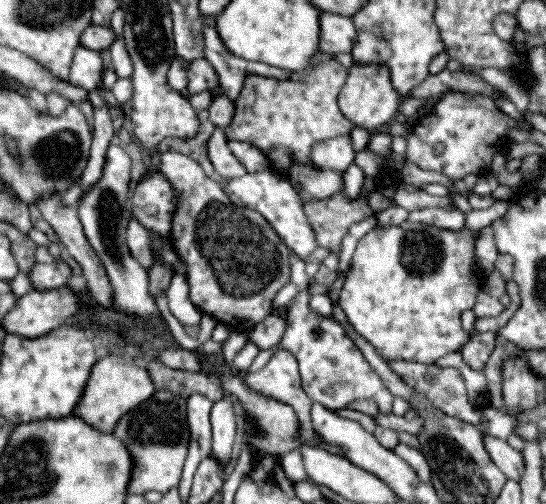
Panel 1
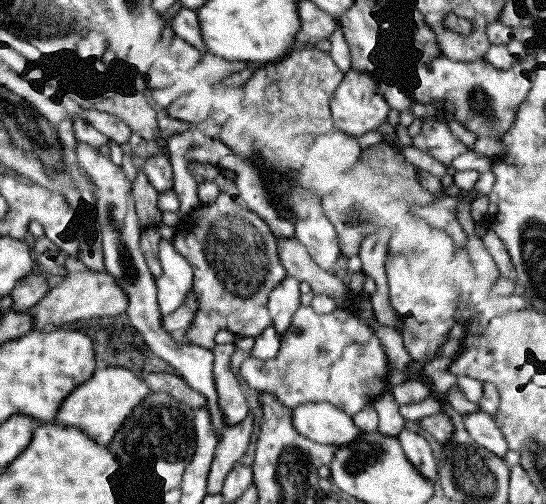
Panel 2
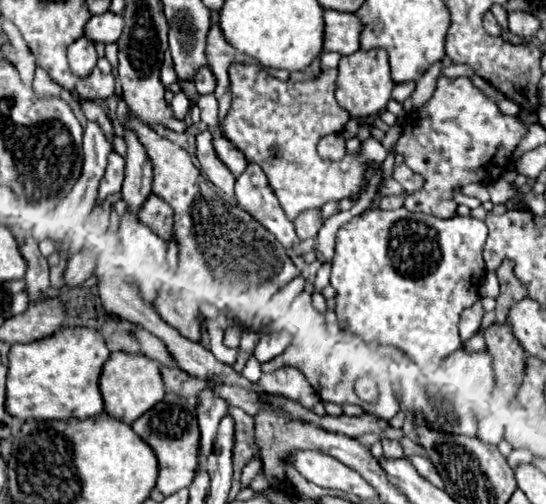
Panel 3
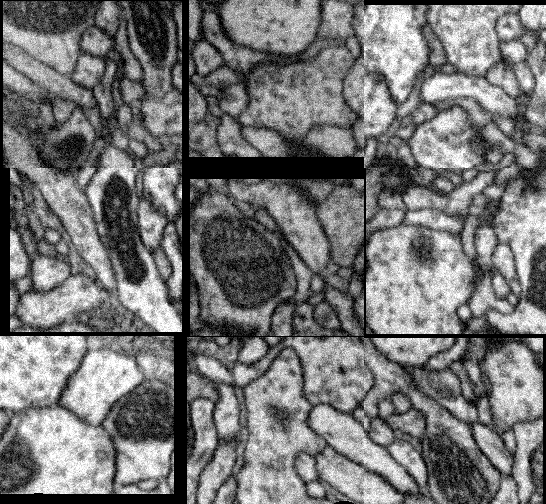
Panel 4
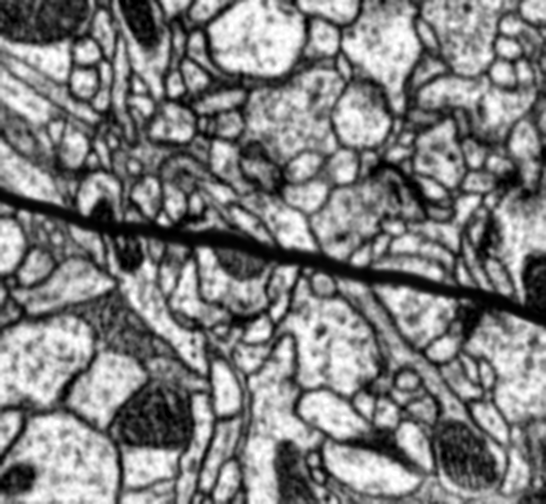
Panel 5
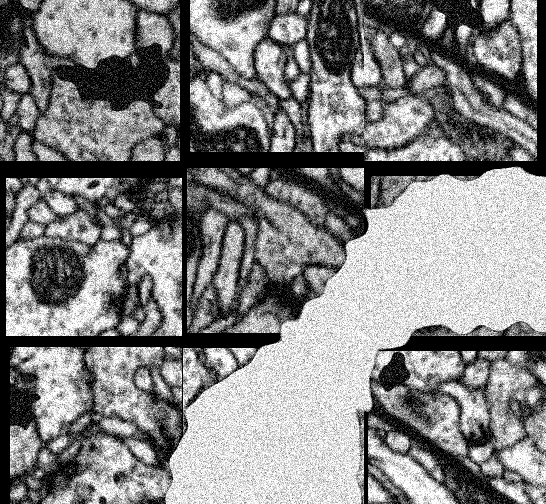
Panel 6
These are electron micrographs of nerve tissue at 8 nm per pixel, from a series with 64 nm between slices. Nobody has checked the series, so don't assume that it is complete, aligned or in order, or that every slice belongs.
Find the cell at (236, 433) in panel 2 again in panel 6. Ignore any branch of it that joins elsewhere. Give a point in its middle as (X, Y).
(208, 311)

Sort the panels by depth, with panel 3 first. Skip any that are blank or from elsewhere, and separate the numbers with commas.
3, 6, 1, 4, 5, 2

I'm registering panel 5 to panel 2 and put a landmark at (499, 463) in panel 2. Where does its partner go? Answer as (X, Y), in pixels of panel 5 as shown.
(496, 444)

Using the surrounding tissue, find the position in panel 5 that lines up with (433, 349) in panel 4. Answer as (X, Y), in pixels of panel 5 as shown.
(441, 332)

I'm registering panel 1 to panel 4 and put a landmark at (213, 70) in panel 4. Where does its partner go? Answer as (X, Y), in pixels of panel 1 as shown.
(206, 81)

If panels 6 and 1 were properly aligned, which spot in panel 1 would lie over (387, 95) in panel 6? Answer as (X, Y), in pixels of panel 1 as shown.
(23, 286)

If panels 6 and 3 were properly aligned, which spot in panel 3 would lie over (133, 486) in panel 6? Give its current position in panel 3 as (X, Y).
(485, 129)

